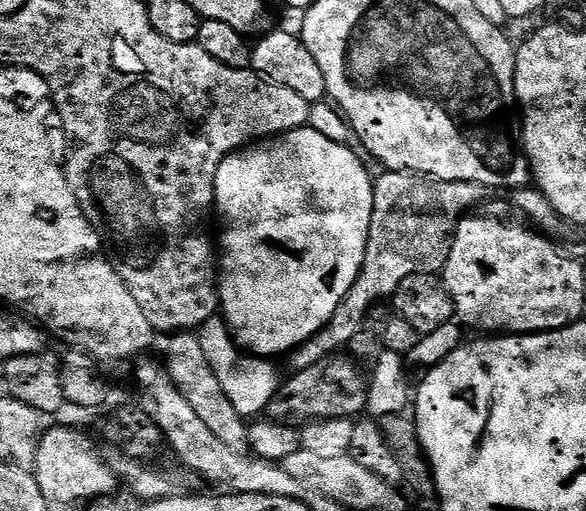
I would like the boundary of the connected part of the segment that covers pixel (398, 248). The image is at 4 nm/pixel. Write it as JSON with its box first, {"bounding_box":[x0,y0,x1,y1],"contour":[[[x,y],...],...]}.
{"bounding_box":[289,172,494,372],"contour":[[[383,172],[382,176],[375,180],[373,191],[372,225],[369,227],[369,241],[365,249],[365,263],[362,272],[354,282],[352,289],[345,297],[345,301],[338,307],[336,314],[322,330],[317,331],[307,343],[303,343],[289,356],[290,363],[295,372],[306,371],[310,367],[316,367],[327,357],[347,348],[356,333],[361,331],[365,319],[371,309],[393,298],[400,287],[400,283],[406,278],[416,274],[430,274],[437,276],[446,267],[448,253],[454,233],[458,224],[480,203],[494,195],[493,190],[479,183],[464,182],[440,182],[438,180],[413,177],[407,172]]]}

